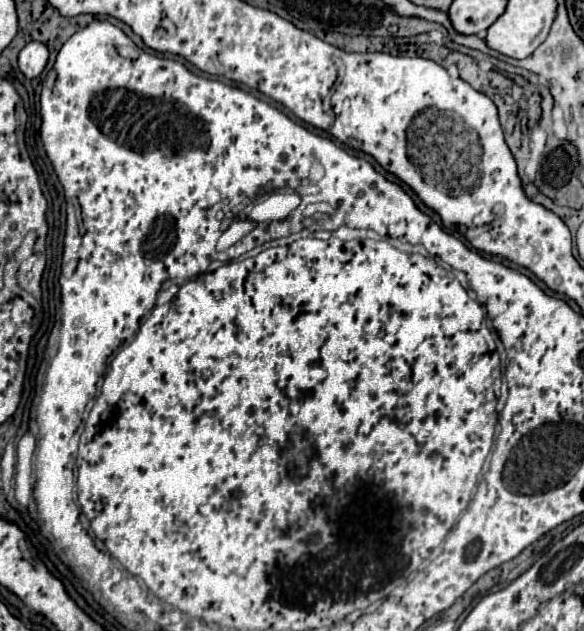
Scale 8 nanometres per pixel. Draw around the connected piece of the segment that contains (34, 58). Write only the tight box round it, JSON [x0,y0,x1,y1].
[20,42,48,78]

